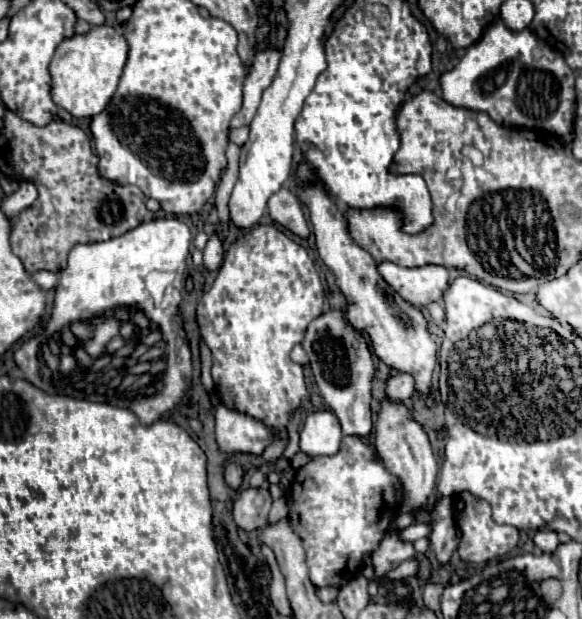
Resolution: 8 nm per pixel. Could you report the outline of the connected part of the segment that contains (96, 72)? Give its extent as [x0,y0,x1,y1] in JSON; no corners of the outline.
[50,25,128,117]

